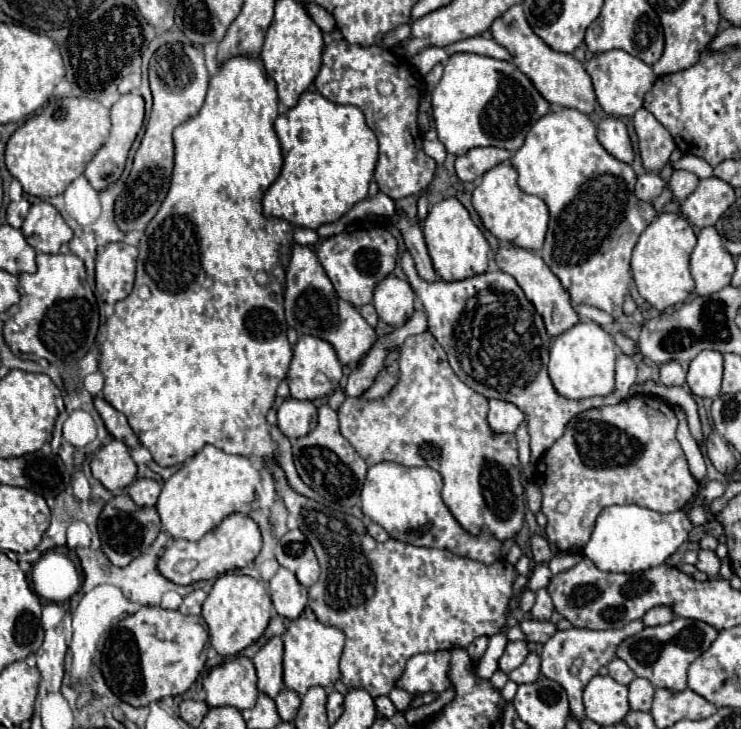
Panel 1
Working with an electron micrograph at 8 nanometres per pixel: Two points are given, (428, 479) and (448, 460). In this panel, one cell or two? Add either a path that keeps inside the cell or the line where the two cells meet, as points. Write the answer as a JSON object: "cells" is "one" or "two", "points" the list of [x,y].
{"cells":"two","points":[[439,472],[444,484],[441,492],[443,502],[453,513],[457,522],[472,535],[488,533]]}

